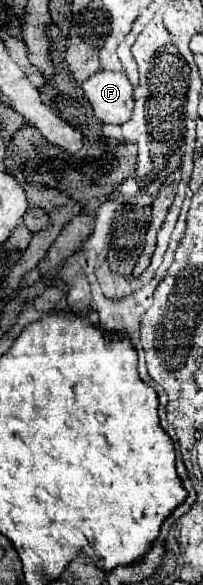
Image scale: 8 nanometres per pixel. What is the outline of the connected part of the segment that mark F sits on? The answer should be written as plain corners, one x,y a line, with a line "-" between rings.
99,70
83,80
81,88
101,122
123,124
131,118
133,86
123,72

